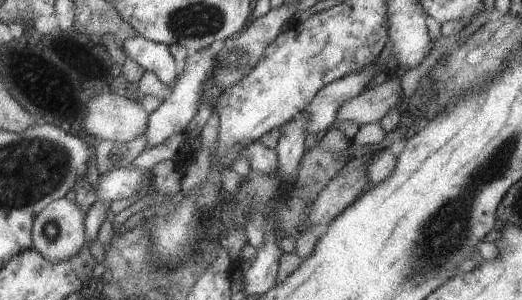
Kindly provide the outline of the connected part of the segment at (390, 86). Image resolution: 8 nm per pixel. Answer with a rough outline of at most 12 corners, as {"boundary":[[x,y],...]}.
{"boundary":[[386,79],[347,99],[336,122],[379,123],[398,106],[399,79]]}

